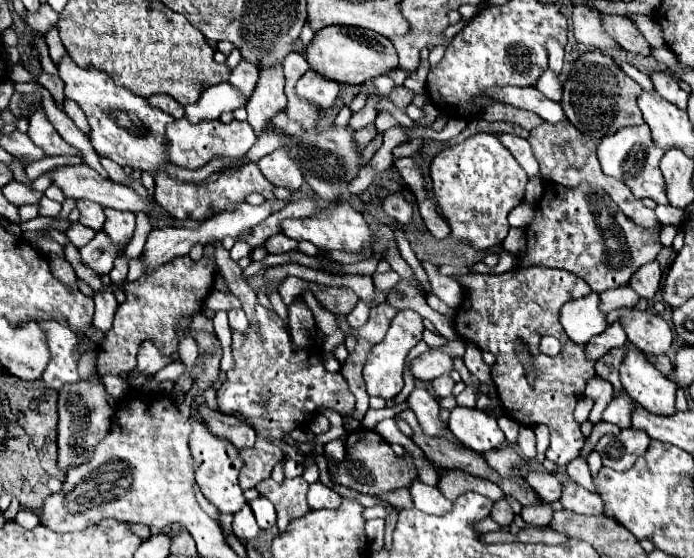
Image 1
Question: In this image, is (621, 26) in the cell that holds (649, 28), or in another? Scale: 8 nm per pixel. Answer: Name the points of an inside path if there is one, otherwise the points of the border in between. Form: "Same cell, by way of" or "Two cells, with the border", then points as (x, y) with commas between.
Two cells, with the border (628, 16), (628, 18), (631, 21), (633, 21), (633, 23), (639, 28), (639, 31), (641, 31), (641, 33), (645, 36), (645, 39), (654, 48)

